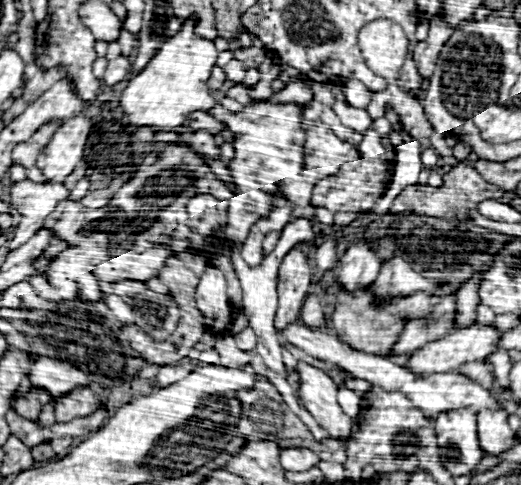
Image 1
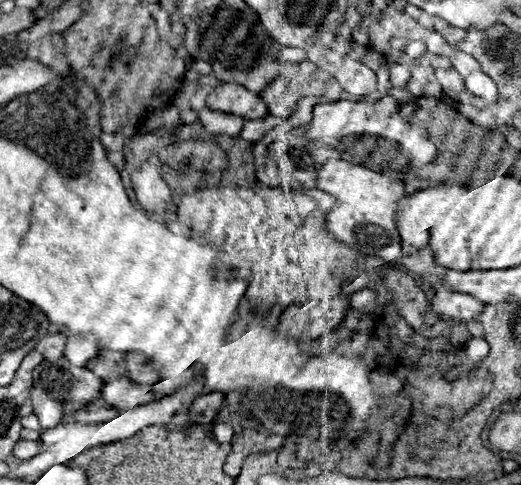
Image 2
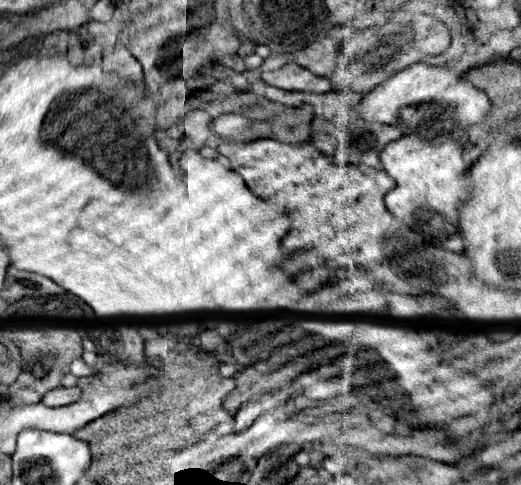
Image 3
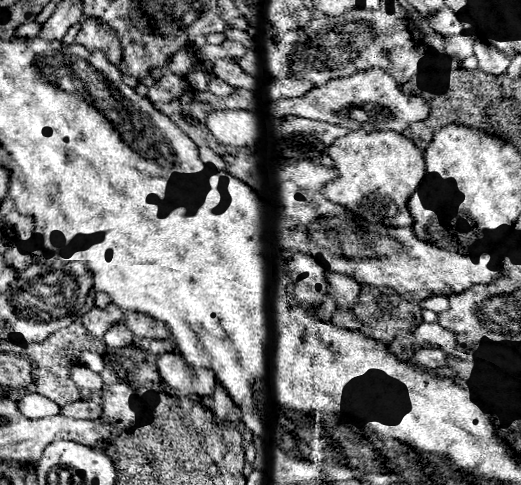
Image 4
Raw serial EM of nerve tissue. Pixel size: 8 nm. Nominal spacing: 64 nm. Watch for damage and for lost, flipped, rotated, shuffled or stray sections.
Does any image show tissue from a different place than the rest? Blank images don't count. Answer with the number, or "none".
1

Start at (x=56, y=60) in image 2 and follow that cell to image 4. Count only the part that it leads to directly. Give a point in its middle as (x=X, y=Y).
(x=95, y=33)

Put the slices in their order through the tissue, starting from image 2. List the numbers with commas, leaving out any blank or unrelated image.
2, 3, 4

